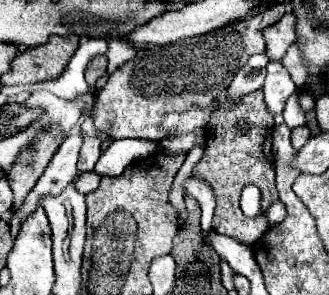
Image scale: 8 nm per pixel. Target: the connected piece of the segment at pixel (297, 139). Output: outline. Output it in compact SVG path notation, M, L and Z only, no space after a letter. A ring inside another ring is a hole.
M304 125L304 127L298 127L298 129L294 129L292 131L292 147L298 151L298 149L302 149L302 145L306 143L306 139L310 137L310 131L308 131L308 127Z

